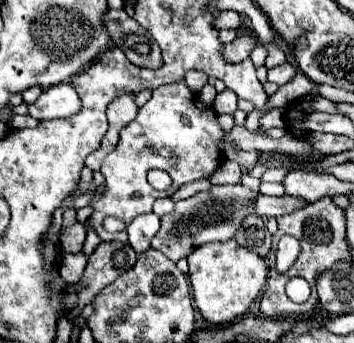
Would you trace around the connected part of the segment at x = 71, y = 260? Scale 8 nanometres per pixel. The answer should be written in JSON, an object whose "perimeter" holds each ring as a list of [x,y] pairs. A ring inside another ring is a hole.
{"perimeter":[[[61,253],[59,255],[59,275],[67,283],[79,283],[85,271],[85,261],[87,261],[87,255],[83,253],[77,253],[77,255]]]}

